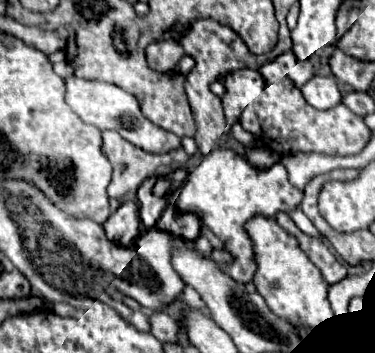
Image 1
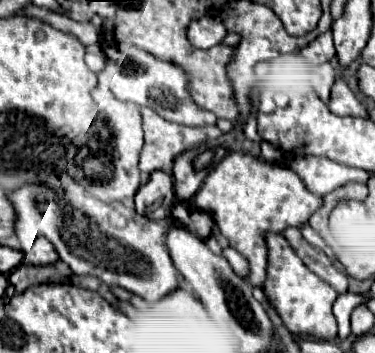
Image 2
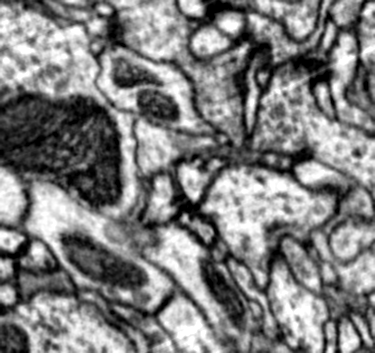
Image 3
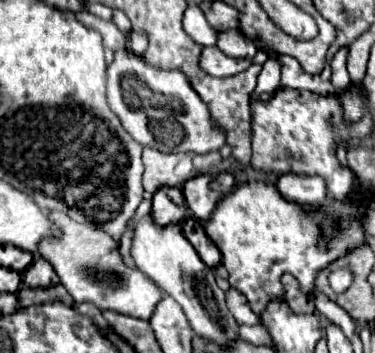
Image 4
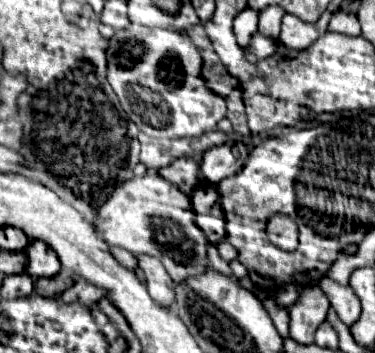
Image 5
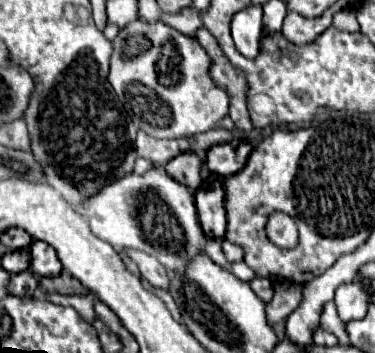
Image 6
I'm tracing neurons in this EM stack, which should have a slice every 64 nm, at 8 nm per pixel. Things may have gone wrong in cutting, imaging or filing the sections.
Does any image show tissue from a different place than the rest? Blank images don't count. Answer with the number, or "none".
none

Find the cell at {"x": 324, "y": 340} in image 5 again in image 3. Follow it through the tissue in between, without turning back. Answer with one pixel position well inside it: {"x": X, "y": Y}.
{"x": 331, "y": 328}

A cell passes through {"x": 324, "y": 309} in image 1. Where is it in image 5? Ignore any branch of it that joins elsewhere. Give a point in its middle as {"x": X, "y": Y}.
{"x": 311, "y": 310}

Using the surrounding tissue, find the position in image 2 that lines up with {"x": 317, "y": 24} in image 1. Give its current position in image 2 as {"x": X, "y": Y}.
{"x": 359, "y": 13}

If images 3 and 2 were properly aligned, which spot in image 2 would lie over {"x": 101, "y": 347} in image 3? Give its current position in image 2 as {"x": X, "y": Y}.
{"x": 101, "y": 332}

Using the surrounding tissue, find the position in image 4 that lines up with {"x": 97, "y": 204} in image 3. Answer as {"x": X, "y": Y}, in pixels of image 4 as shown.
{"x": 99, "y": 219}

